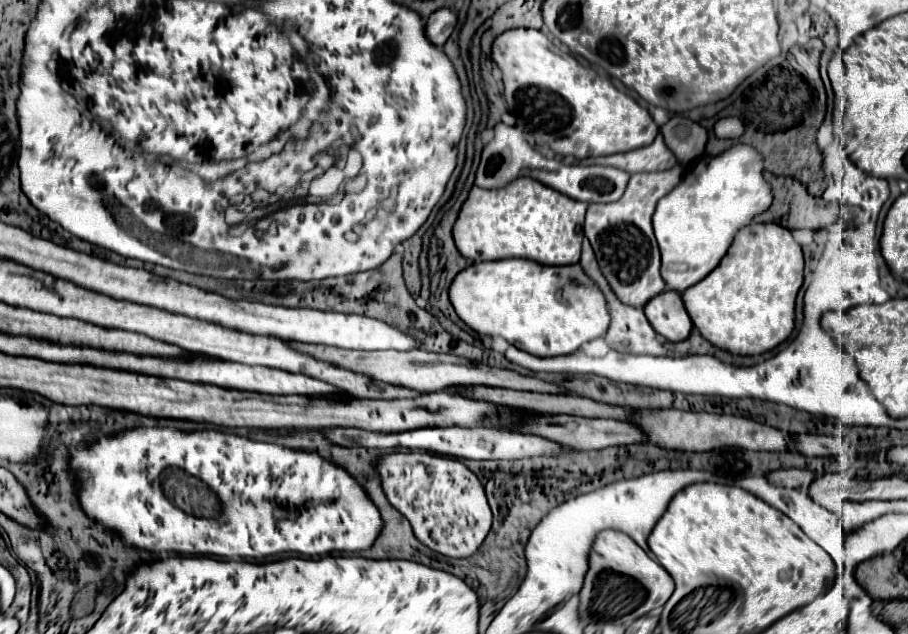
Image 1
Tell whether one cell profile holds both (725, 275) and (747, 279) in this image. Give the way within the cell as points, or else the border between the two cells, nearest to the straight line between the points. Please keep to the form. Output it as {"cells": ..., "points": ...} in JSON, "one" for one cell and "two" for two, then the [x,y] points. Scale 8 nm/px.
{"cells":"one","points":[[736,278]]}

